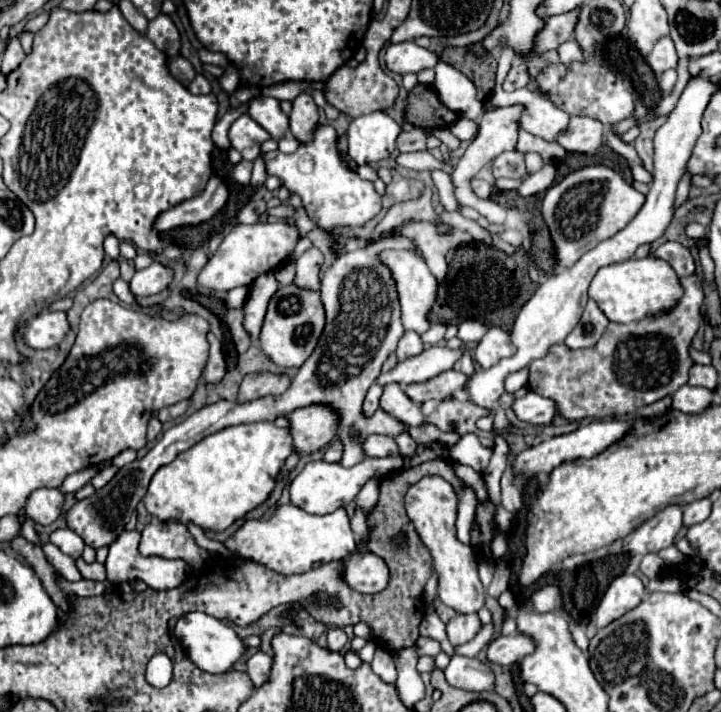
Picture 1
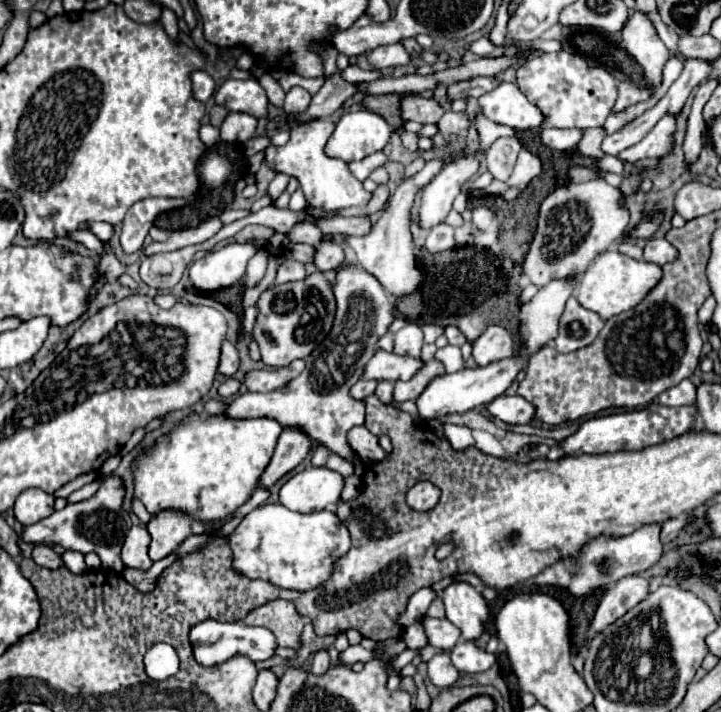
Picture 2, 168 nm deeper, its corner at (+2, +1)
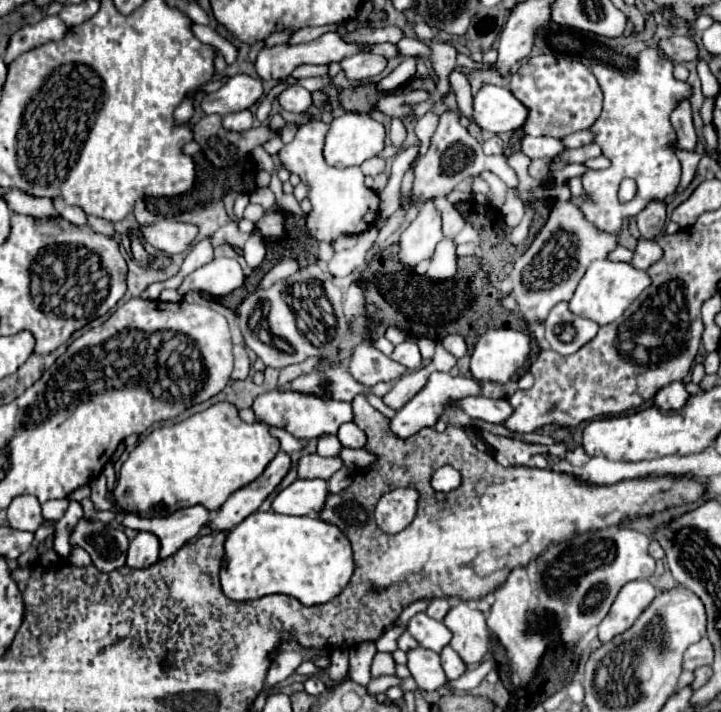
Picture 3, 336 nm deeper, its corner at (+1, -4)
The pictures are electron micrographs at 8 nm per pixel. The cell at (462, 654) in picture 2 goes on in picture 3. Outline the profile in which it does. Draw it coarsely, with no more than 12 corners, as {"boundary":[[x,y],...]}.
{"boundary":[[450,649],[440,651],[448,679],[458,679],[466,671],[462,659]]}

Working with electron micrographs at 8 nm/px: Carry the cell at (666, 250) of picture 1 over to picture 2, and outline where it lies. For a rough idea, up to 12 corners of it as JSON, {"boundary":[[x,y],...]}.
{"boundary":[[665,238],[647,240],[647,262],[661,266],[677,260],[677,248]]}

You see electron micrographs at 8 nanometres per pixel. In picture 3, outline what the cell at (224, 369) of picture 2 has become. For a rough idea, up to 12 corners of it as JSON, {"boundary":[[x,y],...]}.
{"boundary":[[234,345],[232,379],[246,379],[250,359],[244,345]]}

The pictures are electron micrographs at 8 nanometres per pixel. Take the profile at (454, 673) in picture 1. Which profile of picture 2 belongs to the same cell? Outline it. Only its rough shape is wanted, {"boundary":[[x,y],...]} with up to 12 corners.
{"boundary":[[439,652],[427,664],[429,680],[449,688],[459,680],[447,652]]}

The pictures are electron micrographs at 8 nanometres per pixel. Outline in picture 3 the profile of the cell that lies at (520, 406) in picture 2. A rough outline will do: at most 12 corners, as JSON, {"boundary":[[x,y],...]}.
{"boundary":[[476,397],[454,401],[472,419],[502,423],[510,417],[506,399]]}

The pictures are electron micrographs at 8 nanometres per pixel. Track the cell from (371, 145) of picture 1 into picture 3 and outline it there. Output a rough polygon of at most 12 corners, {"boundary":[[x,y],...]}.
{"boundary":[[366,113],[332,119],[324,159],[362,165],[384,149],[384,127]]}

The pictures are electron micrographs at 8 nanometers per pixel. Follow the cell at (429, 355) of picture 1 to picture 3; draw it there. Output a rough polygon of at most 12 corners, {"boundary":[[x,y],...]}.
{"boundary":[[360,343],[348,371],[358,383],[374,387],[396,381],[406,369]]}

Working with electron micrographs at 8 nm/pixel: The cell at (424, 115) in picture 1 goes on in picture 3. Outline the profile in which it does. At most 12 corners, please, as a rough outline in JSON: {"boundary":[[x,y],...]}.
{"boundary":[[376,83],[342,89],[338,95],[346,111],[370,113],[378,101]]}

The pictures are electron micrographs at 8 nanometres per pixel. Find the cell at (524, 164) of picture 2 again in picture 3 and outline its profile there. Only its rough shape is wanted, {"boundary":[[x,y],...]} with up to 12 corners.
{"boundary":[[508,189],[502,213],[508,227],[522,221],[524,203]]}

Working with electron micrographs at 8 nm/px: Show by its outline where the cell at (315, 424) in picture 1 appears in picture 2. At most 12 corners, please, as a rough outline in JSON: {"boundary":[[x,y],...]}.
{"boundary":[[283,428],[259,486],[273,486],[309,454],[313,440]]}

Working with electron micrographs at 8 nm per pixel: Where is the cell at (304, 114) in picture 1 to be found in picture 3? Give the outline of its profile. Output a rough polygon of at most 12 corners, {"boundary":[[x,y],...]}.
{"boundary":[[290,85],[278,95],[284,111],[302,113],[312,93]]}

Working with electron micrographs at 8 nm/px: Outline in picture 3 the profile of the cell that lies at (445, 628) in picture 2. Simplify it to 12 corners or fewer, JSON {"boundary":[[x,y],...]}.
{"boundary":[[416,613],[408,633],[420,647],[436,651],[450,643],[442,621]]}

